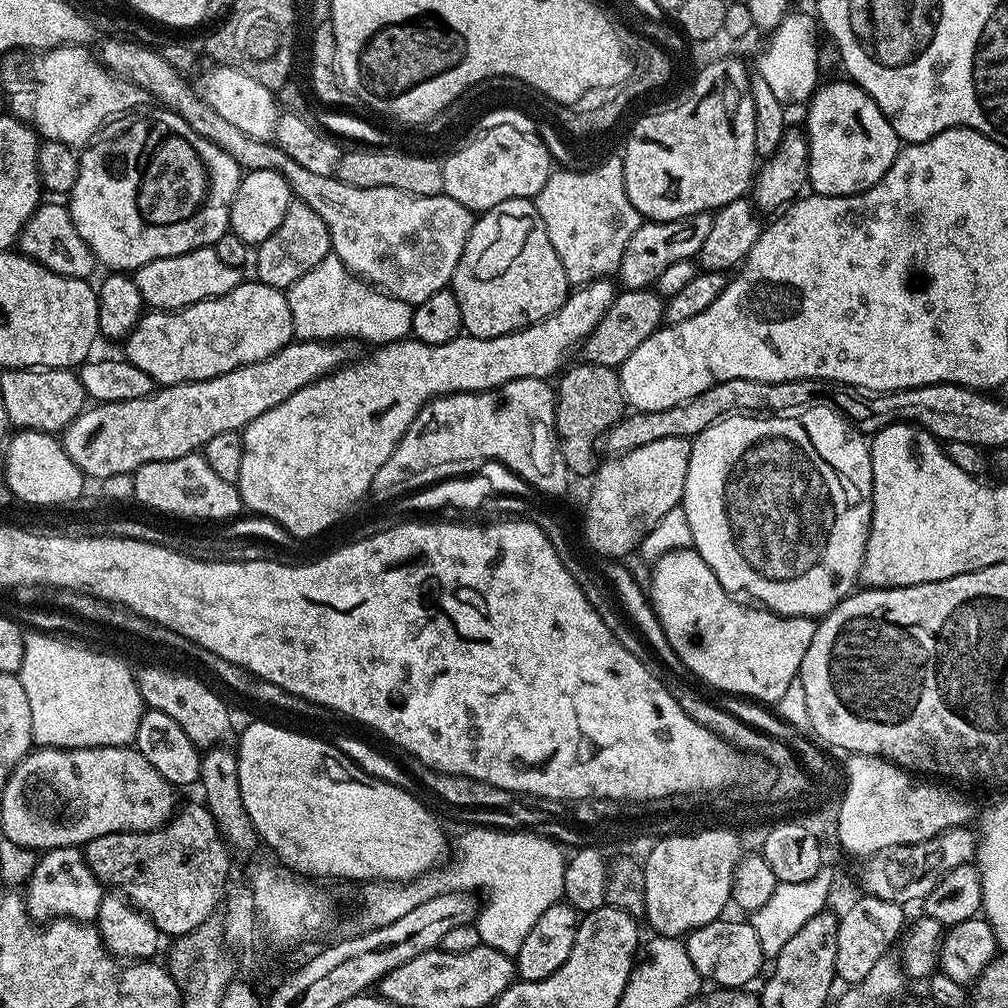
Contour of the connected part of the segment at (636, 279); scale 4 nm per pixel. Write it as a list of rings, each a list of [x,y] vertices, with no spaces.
[[[699,212],[690,214],[686,218],[673,220],[650,220],[641,223],[640,228],[634,231],[633,237],[626,244],[618,269],[619,283],[625,289],[652,288],[656,279],[670,266],[683,260],[692,260],[699,257],[702,242],[710,235],[710,222],[713,213]]]

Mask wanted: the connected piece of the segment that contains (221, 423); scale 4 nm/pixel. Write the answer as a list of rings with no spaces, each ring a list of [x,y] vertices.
[[[296,340],[262,362],[235,368],[214,378],[185,384],[170,384],[154,391],[151,396],[134,398],[132,401],[97,403],[95,406],[85,407],[80,416],[74,418],[74,422],[64,429],[64,449],[66,454],[70,454],[73,462],[83,470],[85,477],[97,476],[97,481],[100,482],[114,474],[135,474],[139,468],[150,462],[166,462],[174,458],[191,456],[199,453],[204,444],[210,442],[210,438],[227,432],[240,432],[250,422],[254,422],[254,418],[266,414],[266,410],[274,410],[278,402],[286,402],[286,398],[302,390],[302,386],[321,380],[323,376],[331,376],[336,369],[355,361],[358,356],[356,348],[357,345],[352,342]]]

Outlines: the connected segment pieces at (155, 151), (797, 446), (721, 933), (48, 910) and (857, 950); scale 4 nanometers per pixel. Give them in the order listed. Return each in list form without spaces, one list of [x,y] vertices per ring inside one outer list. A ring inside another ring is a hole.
[[[164,110],[161,113],[161,116],[152,116],[149,120],[136,120],[121,136],[116,136],[113,140],[106,141],[105,144],[89,143],[79,153],[78,178],[66,200],[68,212],[74,220],[74,226],[78,226],[78,234],[82,234],[82,242],[86,242],[86,246],[90,246],[90,250],[96,255],[97,261],[103,267],[105,264],[112,272],[128,274],[146,266],[146,262],[154,262],[158,258],[170,258],[178,254],[186,254],[195,248],[215,246],[218,238],[222,238],[222,234],[229,231],[230,206],[234,202],[234,194],[238,190],[242,175],[242,169],[238,166],[238,162],[234,158],[230,158],[230,154],[226,154],[226,150],[222,150],[214,142],[210,142],[205,136],[195,132],[175,112]]]
[[[814,406],[796,414],[733,414],[714,422],[691,441],[690,470],[686,474],[682,506],[690,522],[692,548],[710,566],[714,578],[733,594],[777,612],[779,616],[823,618],[838,602],[851,596],[860,579],[860,567],[872,521],[872,450],[865,433],[826,406]]]
[[[721,918],[694,929],[687,933],[684,941],[687,954],[703,979],[709,979],[719,987],[743,989],[757,976],[766,957],[758,941],[758,934],[749,921],[736,922],[728,919]]]
[[[79,847],[47,849],[37,859],[33,872],[26,881],[27,888],[28,892],[25,891],[23,893],[24,904],[28,908],[28,915],[36,922],[47,922],[61,918],[82,920],[85,922],[95,921],[99,914],[99,907],[106,895],[105,885],[100,883],[100,880],[94,874],[94,870],[90,870],[84,853]]]
[[[864,894],[861,897],[845,910],[844,916],[842,912],[839,917],[836,975],[848,986],[862,982],[862,978],[866,978],[866,974],[870,974],[870,969],[878,963],[878,958],[893,951],[892,943],[901,939],[906,928],[905,909],[901,905],[886,902],[877,896]]]

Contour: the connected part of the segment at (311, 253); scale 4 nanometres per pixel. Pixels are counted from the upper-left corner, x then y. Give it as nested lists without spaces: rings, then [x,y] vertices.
[[[293,198],[290,206],[286,206],[286,215],[278,230],[274,230],[266,242],[255,245],[255,279],[271,288],[287,290],[291,284],[298,282],[298,278],[302,278],[302,274],[310,274],[310,270],[314,270],[314,266],[318,266],[318,262],[322,262],[322,258],[331,252],[332,235],[326,222],[322,222],[322,218],[318,218],[318,214],[306,202]]]

